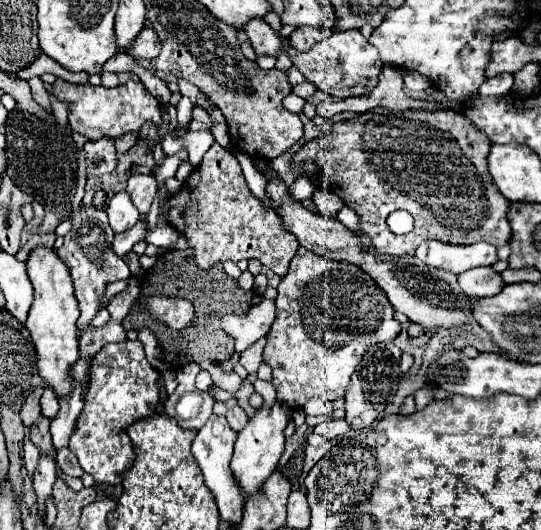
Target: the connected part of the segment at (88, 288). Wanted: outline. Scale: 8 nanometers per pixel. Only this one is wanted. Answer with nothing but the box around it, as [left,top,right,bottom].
[59,206,131,332]

